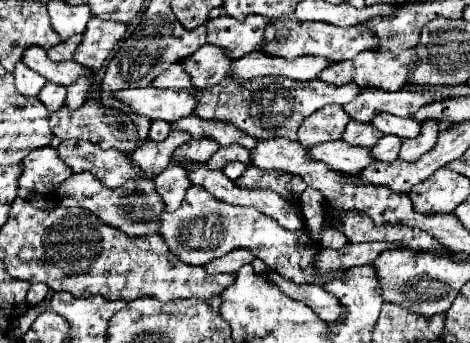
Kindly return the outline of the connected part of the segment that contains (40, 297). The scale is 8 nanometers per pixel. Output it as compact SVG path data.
M34 283L34 285L30 287L30 291L28 291L28 297L26 297L28 305L38 305L38 303L46 301L48 291L50 291L48 285L44 285L44 283Z

